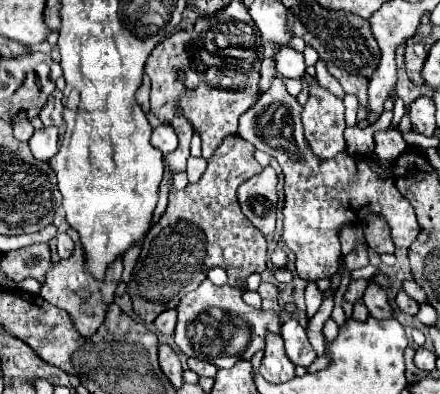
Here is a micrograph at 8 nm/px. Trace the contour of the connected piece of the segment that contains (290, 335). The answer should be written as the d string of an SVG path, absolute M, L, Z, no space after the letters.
M295 319L285 321L283 323L283 329L281 329L281 337L285 337L287 357L295 365L309 367L317 359L317 353L313 351L311 343L309 343L307 331L305 331L305 327L299 321L295 321Z

